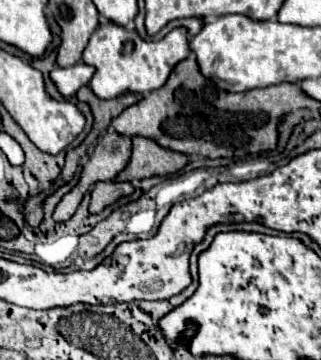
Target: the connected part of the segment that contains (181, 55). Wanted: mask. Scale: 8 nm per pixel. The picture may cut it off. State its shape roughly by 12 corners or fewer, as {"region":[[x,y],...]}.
{"region":[[100,24],[82,54],[102,100],[164,86],[190,54],[184,28],[162,40]]}

